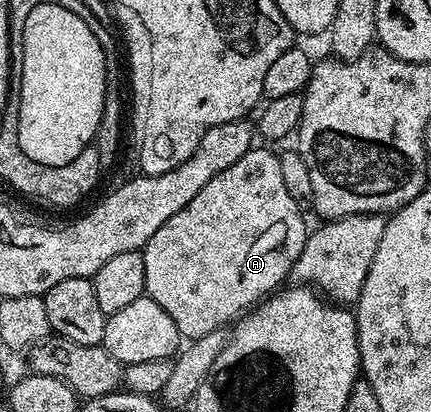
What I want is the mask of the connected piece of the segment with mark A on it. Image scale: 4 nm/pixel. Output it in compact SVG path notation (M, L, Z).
M250 149L244 156L240 156L240 160L236 160L236 164L224 168L224 172L220 172L220 176L208 180L208 184L204 184L204 188L200 188L200 192L196 192L196 196L192 196L192 200L188 200L188 204L184 204L184 208L180 208L180 212L173 214L148 239L142 250L144 272L146 273L146 294L156 304L160 304L160 308L164 308L164 312L168 312L168 316L172 316L172 324L176 324L178 333L183 339L193 340L200 336L208 336L208 332L213 330L221 330L227 325L225 322L233 323L243 312L249 311L255 304L261 303L267 296L273 295L285 283L282 281L288 278L293 271L294 261L298 259L306 243L308 225L306 226L305 220L302 219L303 211L294 203L292 196L288 196L288 188L284 188L278 154L275 151L258 149Z

